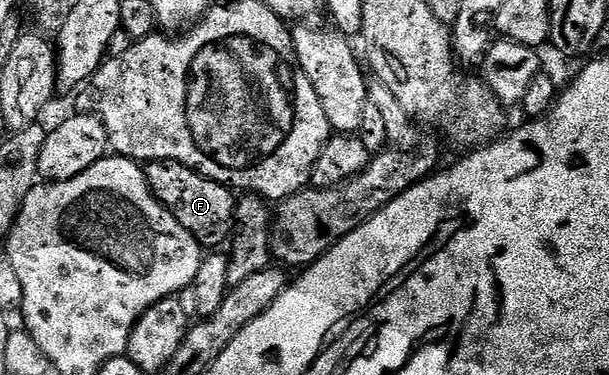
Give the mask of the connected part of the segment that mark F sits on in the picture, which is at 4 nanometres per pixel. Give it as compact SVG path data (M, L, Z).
M180 163L154 164L153 194L172 215L192 235L201 241L204 248L215 247L232 234L235 221L236 196L230 186L215 183L191 168Z

